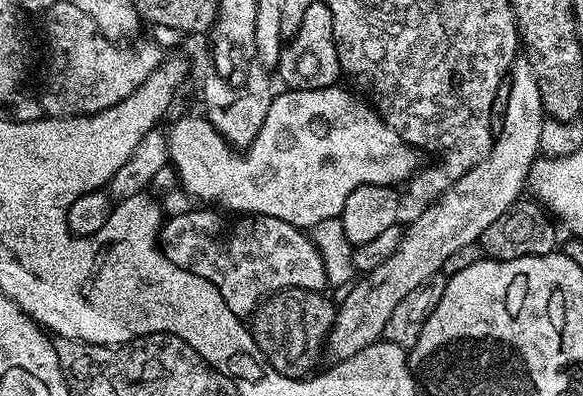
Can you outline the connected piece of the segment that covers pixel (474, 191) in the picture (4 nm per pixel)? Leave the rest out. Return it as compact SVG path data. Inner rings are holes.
M520 59L513 64L502 109L503 105L504 122L501 125L499 122L492 150L486 159L453 182L439 199L427 206L428 210L409 229L403 230L394 255L390 255L382 267L364 273L344 293L344 302L339 302L336 311L336 322L328 332L327 356L345 361L350 355L358 355L358 351L381 340L390 315L394 315L394 307L398 307L414 287L433 280L458 247L477 244L483 232L521 200L520 192L528 185L528 173L541 156L540 141L546 124L538 79L527 60Z

